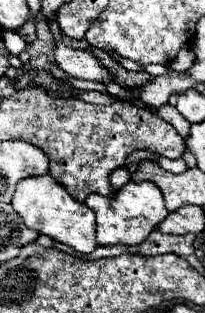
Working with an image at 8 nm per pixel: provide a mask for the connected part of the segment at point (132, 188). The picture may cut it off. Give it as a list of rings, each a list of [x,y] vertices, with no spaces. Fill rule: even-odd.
[[[128,182],[124,188],[116,192],[114,198],[104,198],[100,194],[88,196],[84,202],[94,214],[98,222],[98,244],[100,246],[136,246],[148,238],[148,234],[168,216],[168,210],[164,206],[164,196],[160,194],[158,186],[152,186],[150,182]]]

